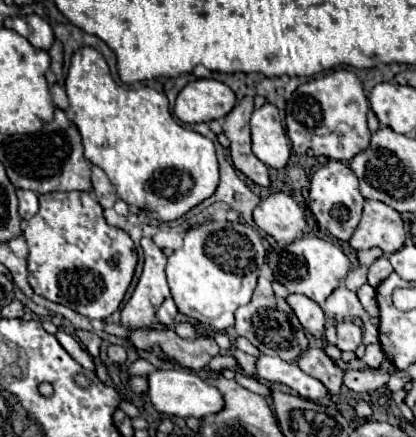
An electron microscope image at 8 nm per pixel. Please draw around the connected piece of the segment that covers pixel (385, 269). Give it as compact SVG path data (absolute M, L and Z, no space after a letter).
M381 256L378 258L369 268L367 274L367 282L373 287L376 288L384 278L394 271L390 261L387 257Z

